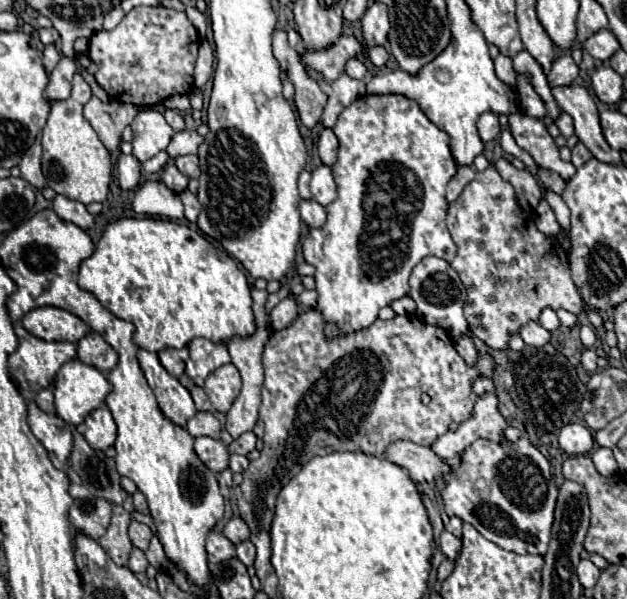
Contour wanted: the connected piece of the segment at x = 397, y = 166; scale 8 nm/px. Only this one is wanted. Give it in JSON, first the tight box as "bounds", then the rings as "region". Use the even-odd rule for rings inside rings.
{"bounds":[301,94,457,338],"region":[[[399,94],[363,96],[339,114],[333,130],[339,138],[339,156],[333,164],[337,198],[325,206],[325,224],[321,228],[309,228],[301,240],[305,262],[315,266],[315,308],[323,316],[323,332],[327,338],[345,336],[371,326],[383,306],[391,306],[391,302],[407,296],[409,274],[427,254],[453,258],[457,252],[445,226],[445,188],[457,174],[455,160],[449,152],[449,136],[423,114],[415,100]]]}

